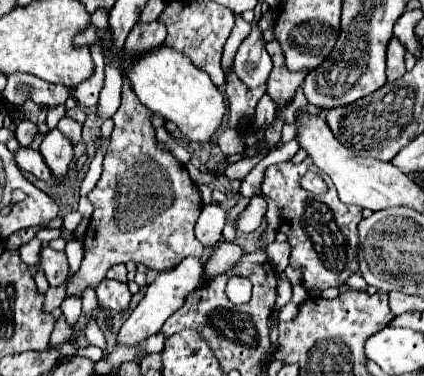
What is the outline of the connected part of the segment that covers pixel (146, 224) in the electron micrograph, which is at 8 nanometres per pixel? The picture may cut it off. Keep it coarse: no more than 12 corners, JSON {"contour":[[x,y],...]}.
{"contour":[[123,103],[67,295],[203,253],[199,187]]}

